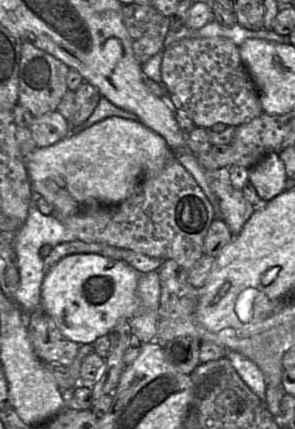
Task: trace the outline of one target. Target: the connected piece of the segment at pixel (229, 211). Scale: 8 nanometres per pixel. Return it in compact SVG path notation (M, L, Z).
M213 179L211 184L219 197L220 217L235 237L256 209L245 200L242 191L225 185L218 179Z

